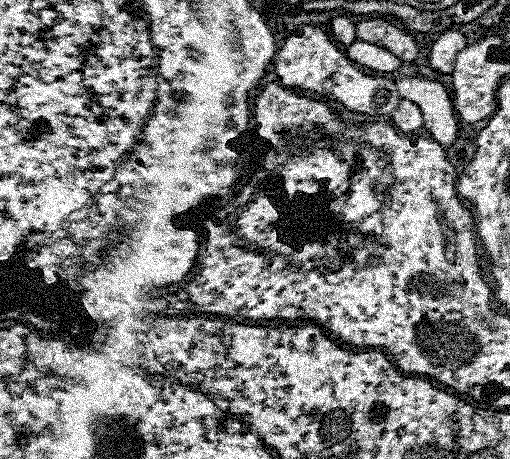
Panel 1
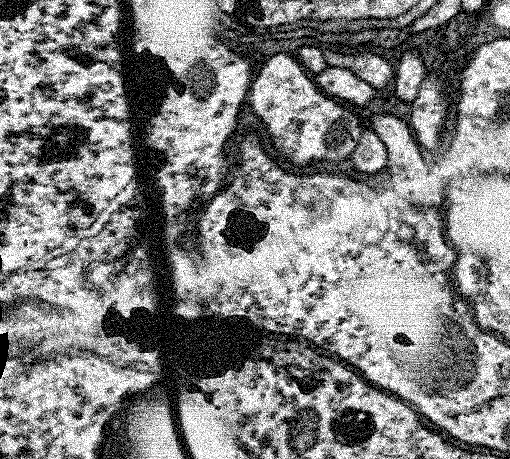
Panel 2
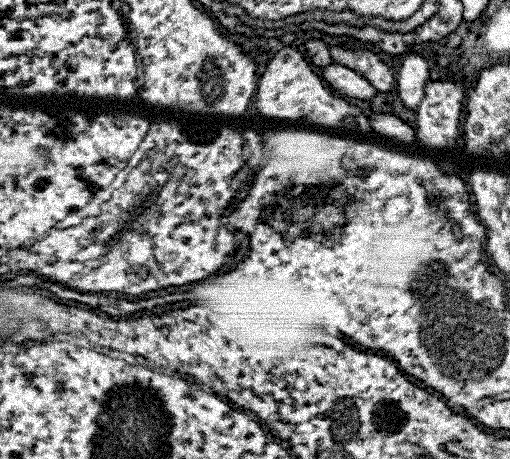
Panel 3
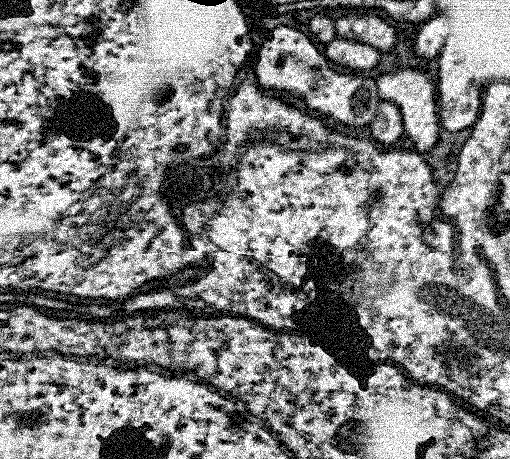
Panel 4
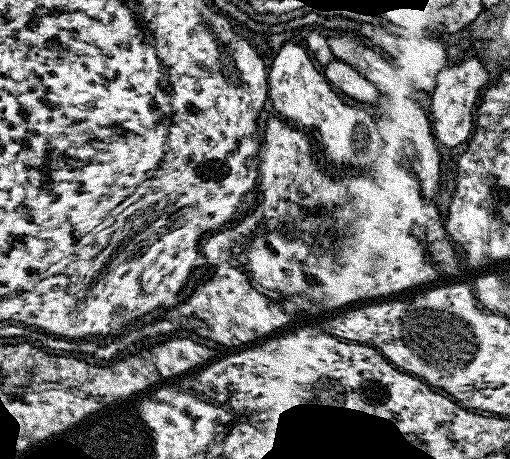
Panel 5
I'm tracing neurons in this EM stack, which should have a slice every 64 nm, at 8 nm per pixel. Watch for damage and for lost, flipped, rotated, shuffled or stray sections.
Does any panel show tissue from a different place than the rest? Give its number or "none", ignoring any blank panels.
none

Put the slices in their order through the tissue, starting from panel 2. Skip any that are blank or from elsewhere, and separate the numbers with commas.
2, 3, 5, 1, 4

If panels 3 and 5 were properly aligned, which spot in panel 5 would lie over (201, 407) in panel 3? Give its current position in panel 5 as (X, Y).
(183, 411)

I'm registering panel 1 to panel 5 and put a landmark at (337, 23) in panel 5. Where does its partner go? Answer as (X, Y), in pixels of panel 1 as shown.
(364, 14)

